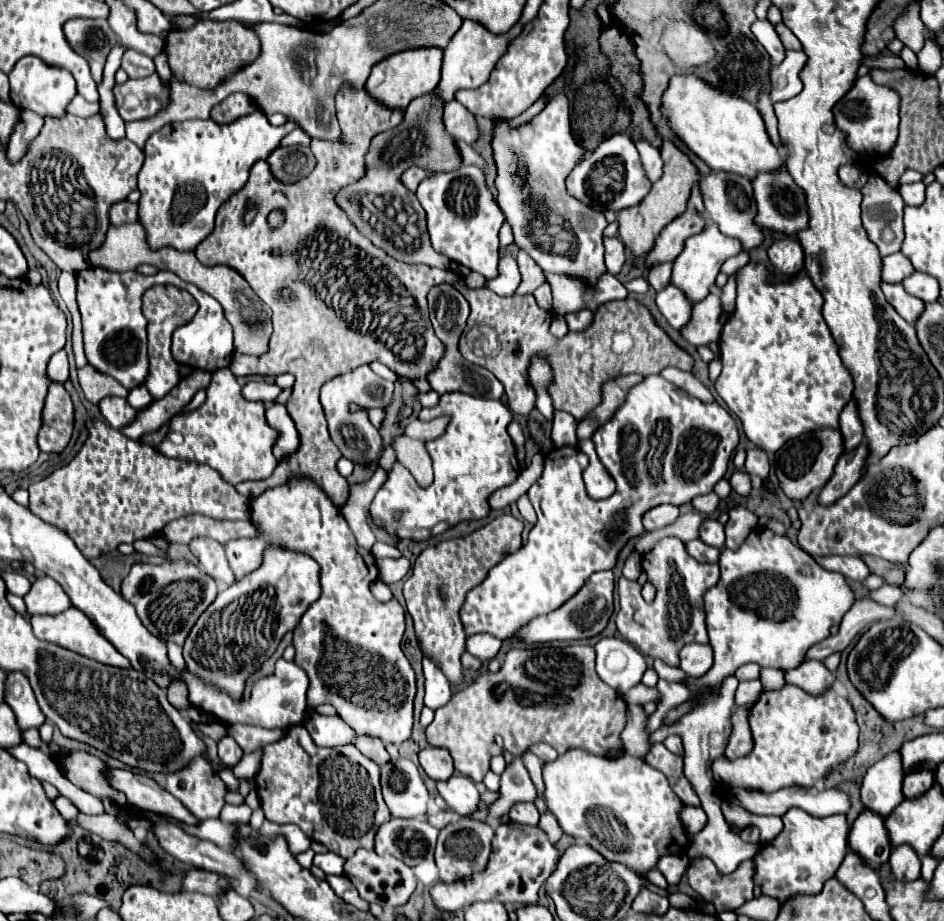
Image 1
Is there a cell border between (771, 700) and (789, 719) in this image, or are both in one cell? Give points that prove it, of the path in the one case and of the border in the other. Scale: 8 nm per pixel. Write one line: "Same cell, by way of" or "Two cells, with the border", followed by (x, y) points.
Same cell, by way of (783, 719)

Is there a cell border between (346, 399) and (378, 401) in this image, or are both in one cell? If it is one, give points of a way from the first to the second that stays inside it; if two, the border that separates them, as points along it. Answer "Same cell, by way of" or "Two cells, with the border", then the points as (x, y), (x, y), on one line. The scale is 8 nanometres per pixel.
Same cell, by way of (362, 399)

